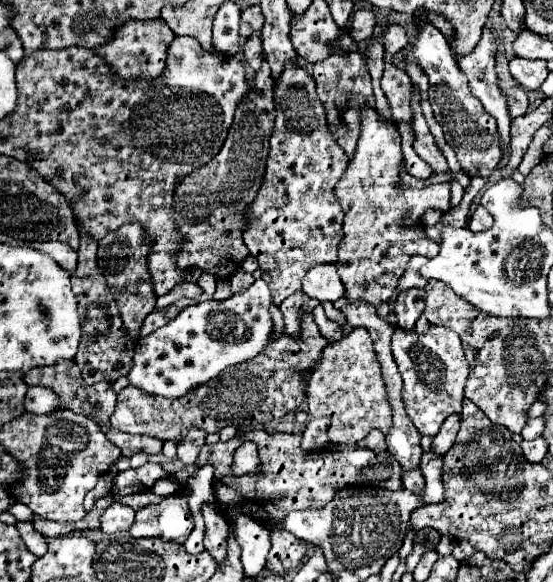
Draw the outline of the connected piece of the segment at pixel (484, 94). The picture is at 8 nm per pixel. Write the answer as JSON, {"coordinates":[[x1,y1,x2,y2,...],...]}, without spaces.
{"coordinates":[[489,23,485,25,485,31,487,33,481,35,481,41,477,43,477,47,469,55,459,57,459,67,469,79,471,93,481,101,485,111,497,119,497,135,499,135,499,141,501,141,503,157,505,157,509,153,509,143,511,143,511,137,509,137,511,117,509,117,509,111,507,111,507,99,505,99,505,95,503,95,503,91,499,87,499,79,497,79,497,73,495,73,495,51,497,51,497,45,495,45,495,35,489,33]]}

